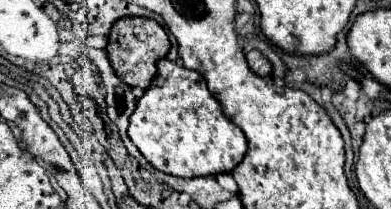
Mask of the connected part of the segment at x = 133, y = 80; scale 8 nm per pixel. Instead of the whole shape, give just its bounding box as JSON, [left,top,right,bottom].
[107,17,169,89]

